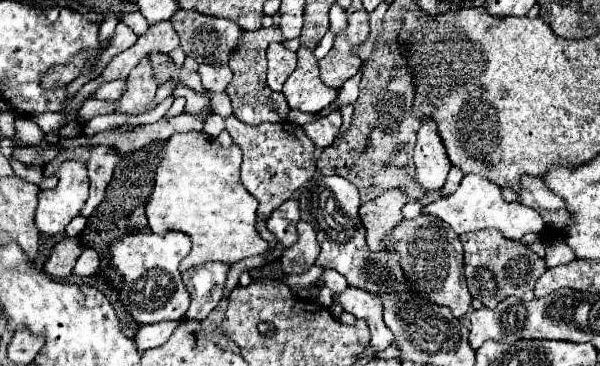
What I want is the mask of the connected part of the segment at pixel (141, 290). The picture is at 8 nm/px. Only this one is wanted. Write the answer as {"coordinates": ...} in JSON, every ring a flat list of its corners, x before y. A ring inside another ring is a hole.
{"coordinates":[[135,233,111,245,111,261,123,277,121,301,137,323,161,323,169,319,183,319,189,309,189,293,181,281,179,263,191,251,191,241,185,233]]}

